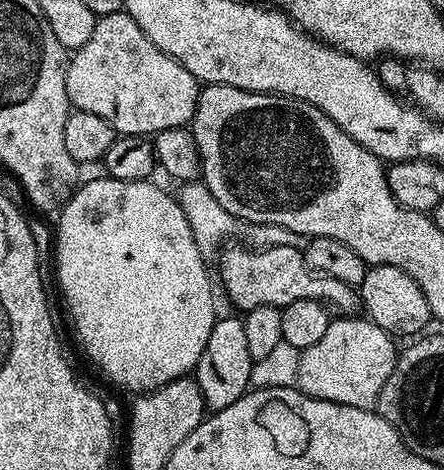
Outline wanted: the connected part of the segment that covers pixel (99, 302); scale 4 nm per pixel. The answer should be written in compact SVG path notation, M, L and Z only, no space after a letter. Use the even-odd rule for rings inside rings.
M105 175L98 179L94 185L80 185L77 192L73 193L72 200L64 204L61 219L54 225L54 266L56 277L64 288L64 301L68 304L68 313L76 324L76 333L88 352L88 357L96 361L100 369L116 385L129 389L132 395L151 393L157 385L170 383L176 377L185 376L186 371L193 368L194 363L200 358L200 353L206 351L206 339L210 323L215 322L218 312L212 305L208 305L208 269L200 265L202 254L198 243L192 241L190 227L184 223L184 213L175 200L168 201L164 193L152 183L121 183L118 179Z

